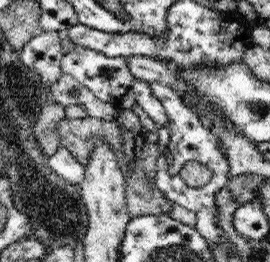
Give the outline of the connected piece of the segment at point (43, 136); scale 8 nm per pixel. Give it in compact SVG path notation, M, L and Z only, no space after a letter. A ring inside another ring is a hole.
M58 102L52 105L45 104L42 113L37 117L34 124L36 141L41 146L41 151L49 159L57 153L60 148L60 137L56 133L56 124L65 118L65 105Z

